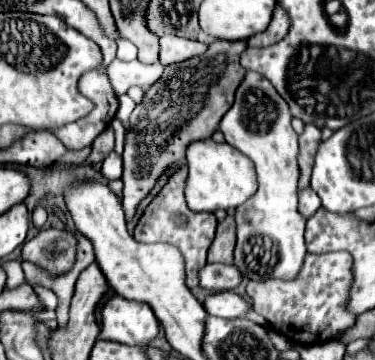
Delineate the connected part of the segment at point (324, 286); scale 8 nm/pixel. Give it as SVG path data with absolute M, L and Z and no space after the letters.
M345 251L308 254L296 282L250 282L246 294L252 298L254 310L262 314L274 330L286 334L290 342L324 344L334 340L340 330L346 330L354 322L352 314L344 310L352 268L353 258Z

